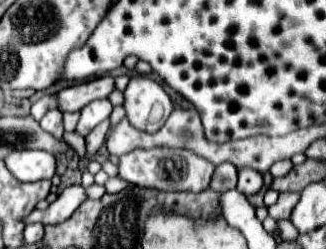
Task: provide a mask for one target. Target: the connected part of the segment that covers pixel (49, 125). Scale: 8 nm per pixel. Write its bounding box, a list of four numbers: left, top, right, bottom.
[41,109,63,139]

